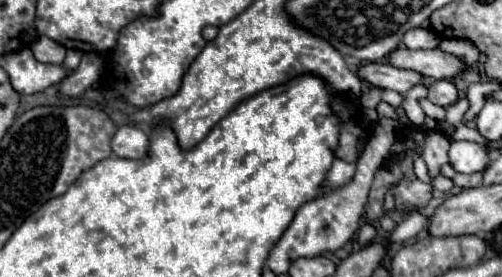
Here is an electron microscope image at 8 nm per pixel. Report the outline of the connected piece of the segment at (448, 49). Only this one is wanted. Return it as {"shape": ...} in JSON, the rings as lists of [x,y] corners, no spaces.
{"shape":[[[443,39],[441,43],[439,43],[439,49],[443,51],[443,53],[449,53],[449,55],[455,55],[455,57],[459,57],[461,61],[465,61],[465,65],[467,65],[467,69],[471,69],[477,61],[479,61],[479,49],[471,43],[471,41],[467,41],[467,39]]]}

